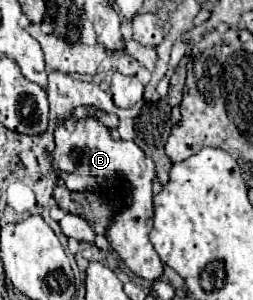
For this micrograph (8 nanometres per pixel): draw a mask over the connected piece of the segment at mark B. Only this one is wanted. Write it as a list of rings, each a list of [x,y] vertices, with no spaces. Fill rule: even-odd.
[[[96,118],[58,120],[54,138],[56,148],[52,152],[52,168],[70,192],[106,194],[130,190],[122,208],[114,212],[106,238],[134,276],[148,282],[158,280],[162,276],[162,262],[148,240],[152,228],[152,180],[156,178],[154,162],[132,140],[114,140],[110,128]]]

